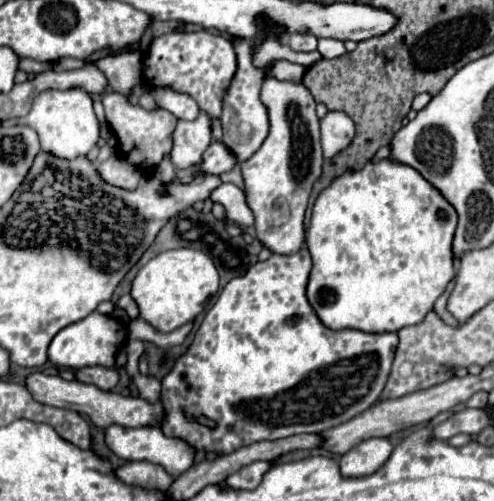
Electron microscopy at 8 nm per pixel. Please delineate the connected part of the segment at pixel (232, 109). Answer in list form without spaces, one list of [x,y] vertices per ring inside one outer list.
[[[234,39],[232,41],[238,67],[236,67],[232,83],[222,99],[222,115],[220,115],[220,123],[222,123],[222,139],[220,141],[236,157],[238,163],[244,163],[246,159],[250,159],[268,135],[268,111],[260,103],[262,71],[252,65],[252,51],[250,51],[252,45],[250,43],[252,43],[250,39]]]

